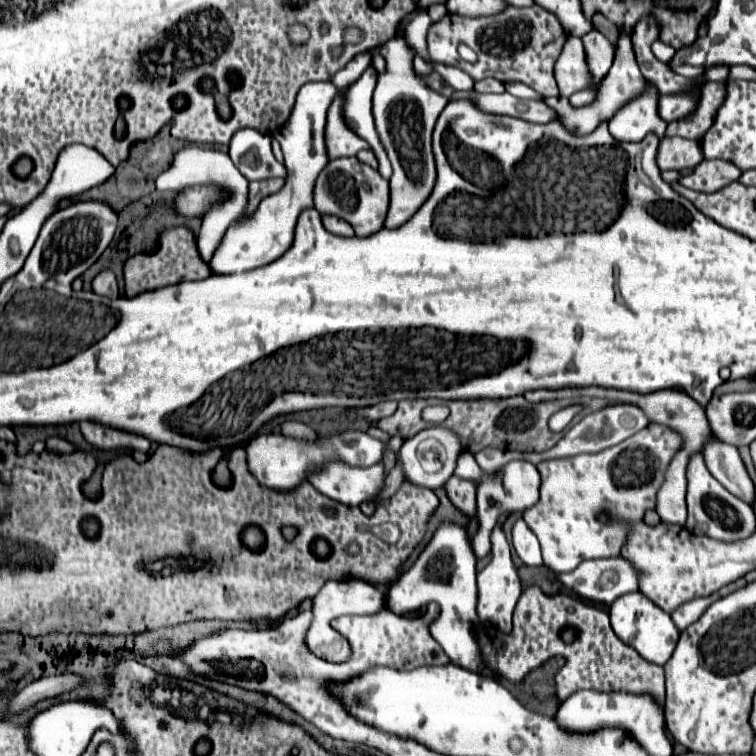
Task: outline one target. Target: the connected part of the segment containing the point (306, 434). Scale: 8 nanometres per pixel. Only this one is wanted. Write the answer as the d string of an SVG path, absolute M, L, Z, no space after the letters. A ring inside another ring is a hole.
M285 420L281 424L281 430L285 436L291 436L291 438L305 438L305 440L317 440L317 434L303 422L299 420Z

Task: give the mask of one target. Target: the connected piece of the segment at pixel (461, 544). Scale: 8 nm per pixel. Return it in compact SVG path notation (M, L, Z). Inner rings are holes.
M443 524L437 528L433 540L421 552L417 562L389 588L387 606L395 614L415 612L429 602L439 602L441 612L429 624L429 634L441 644L445 654L453 660L453 664L481 672L485 668L479 652L479 644L475 642L473 626L479 622L477 618L477 582L475 582L475 554L471 550L471 542L467 540L465 528L457 524Z

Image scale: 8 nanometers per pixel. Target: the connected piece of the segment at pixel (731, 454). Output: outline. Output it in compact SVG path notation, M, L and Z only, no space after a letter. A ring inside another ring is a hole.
M711 442L703 450L707 470L715 480L719 480L731 494L735 494L741 500L747 500L749 504L755 502L755 488L753 482L743 466L743 460L735 446L729 446L725 442Z

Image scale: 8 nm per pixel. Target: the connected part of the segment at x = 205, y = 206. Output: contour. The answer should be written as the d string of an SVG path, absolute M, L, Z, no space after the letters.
M197 186L197 188L187 188L179 194L175 208L179 214L189 216L189 218L201 218L209 210L211 202L221 198L221 194L215 188L209 186Z

